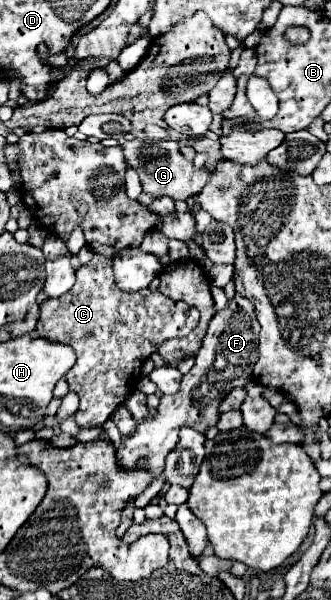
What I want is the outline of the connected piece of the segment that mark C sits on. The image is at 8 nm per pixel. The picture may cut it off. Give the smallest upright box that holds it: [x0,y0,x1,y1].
[37,254,199,428]

